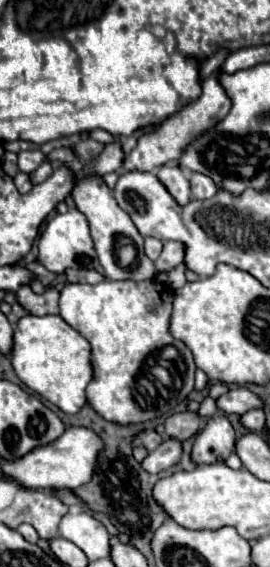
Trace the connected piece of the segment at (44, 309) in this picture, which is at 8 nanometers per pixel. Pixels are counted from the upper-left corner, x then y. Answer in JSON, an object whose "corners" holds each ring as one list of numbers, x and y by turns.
{"corners":[[22,286,18,292,18,302,28,308,28,312,36,314,36,316,44,316,44,314,56,314,58,312,58,298,60,292,56,288,46,290,44,294,34,294,30,286]]}

